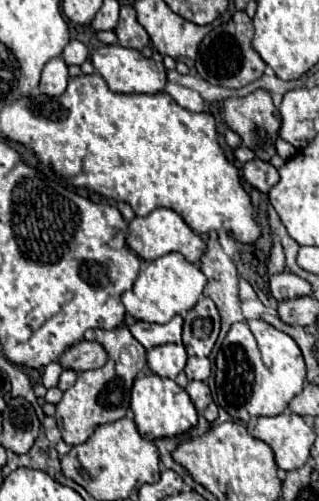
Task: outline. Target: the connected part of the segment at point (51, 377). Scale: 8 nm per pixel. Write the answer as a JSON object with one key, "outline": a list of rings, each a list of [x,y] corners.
{"outline":[[[55,361],[55,363],[49,363],[45,367],[45,373],[43,373],[43,385],[49,389],[49,387],[55,387],[57,381],[59,381],[59,375],[61,375],[61,365]]]}

